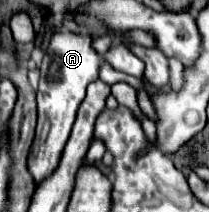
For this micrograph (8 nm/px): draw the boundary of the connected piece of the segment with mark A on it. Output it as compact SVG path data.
M59 31L53 33L49 47L45 51L43 63L41 63L41 81L37 89L37 129L35 139L29 151L27 169L31 171L31 177L35 179L35 185L39 185L47 175L51 175L63 153L64 146L70 136L75 113L85 97L85 89L91 81L99 77L99 67L103 63L101 55L93 49L95 37L83 35L83 33L69 33Z

